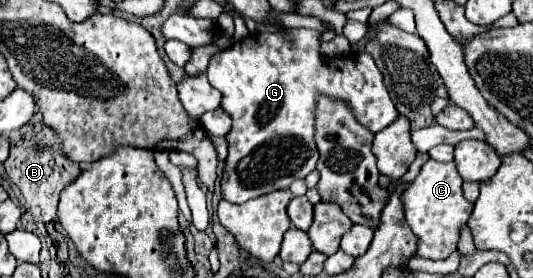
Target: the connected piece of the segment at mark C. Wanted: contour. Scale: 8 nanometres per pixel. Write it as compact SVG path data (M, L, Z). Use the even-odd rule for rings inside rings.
M428 160L416 180L402 192L402 206L412 232L418 236L416 256L428 260L444 260L456 250L460 226L468 222L474 204L462 196L462 178L454 162Z

